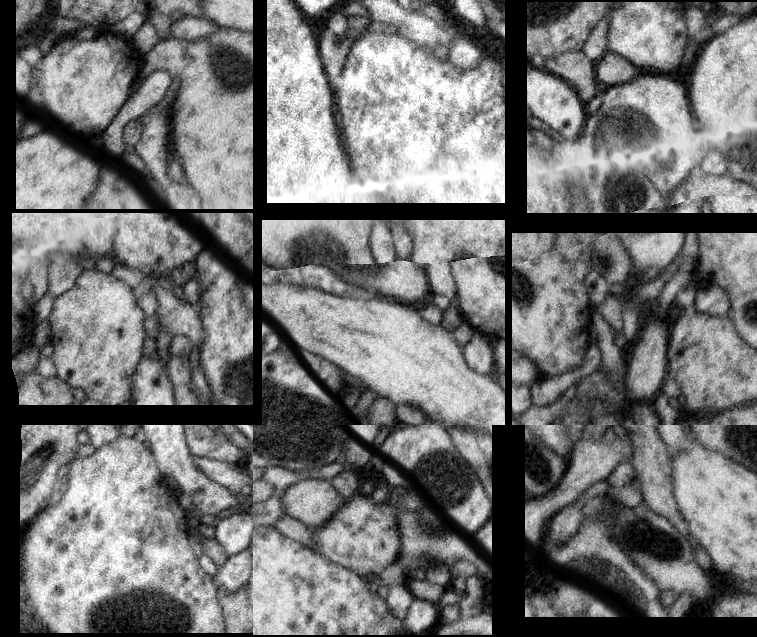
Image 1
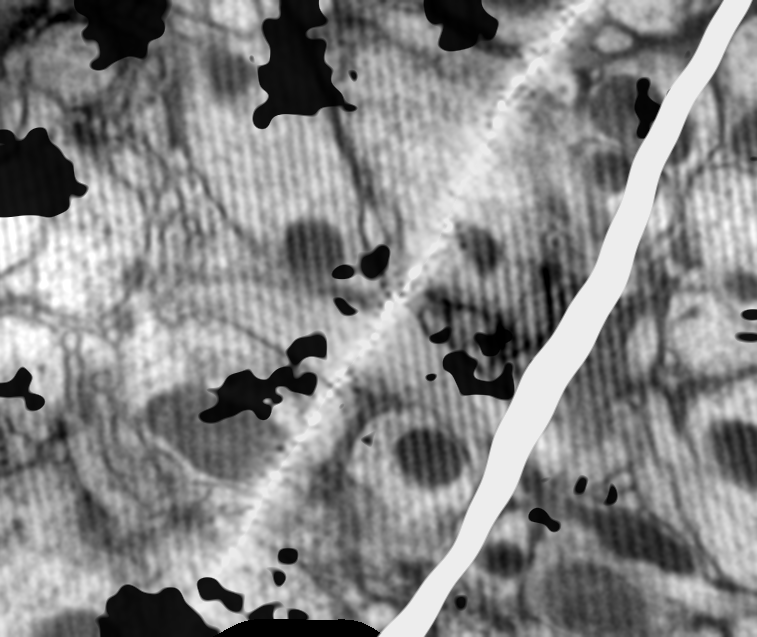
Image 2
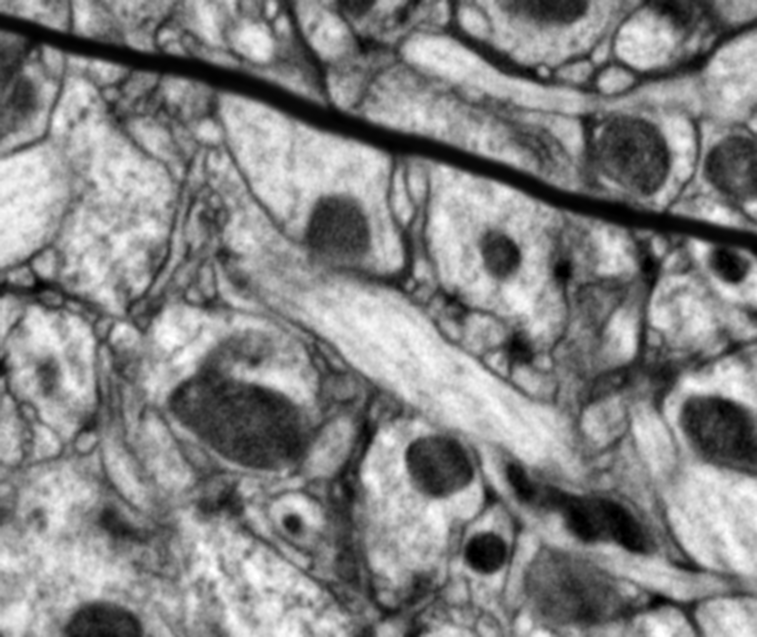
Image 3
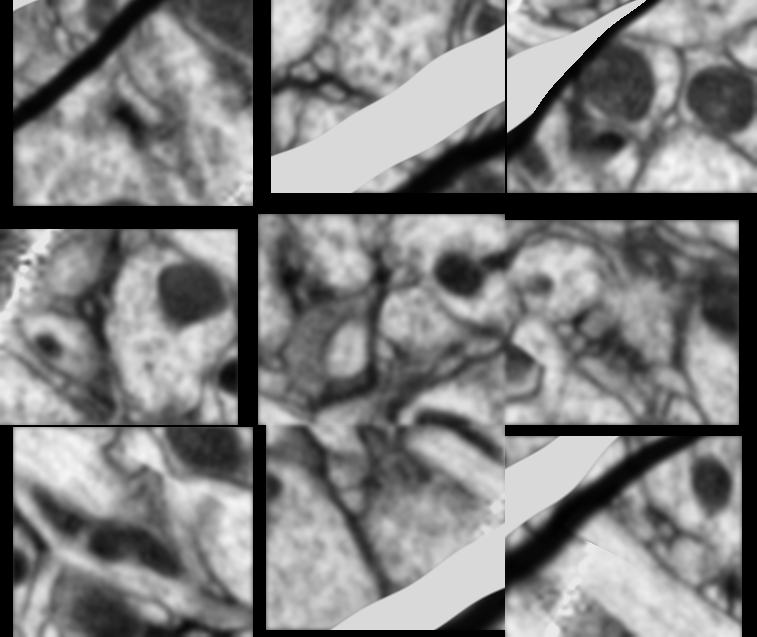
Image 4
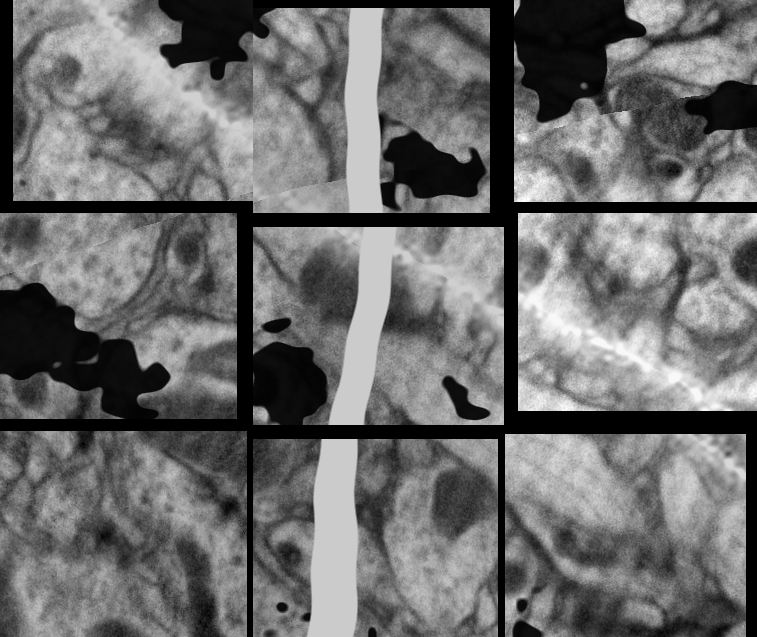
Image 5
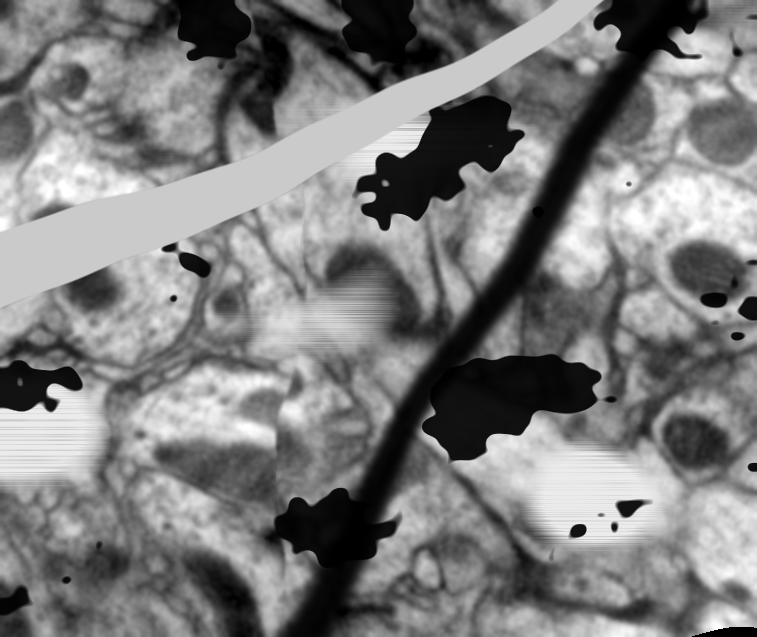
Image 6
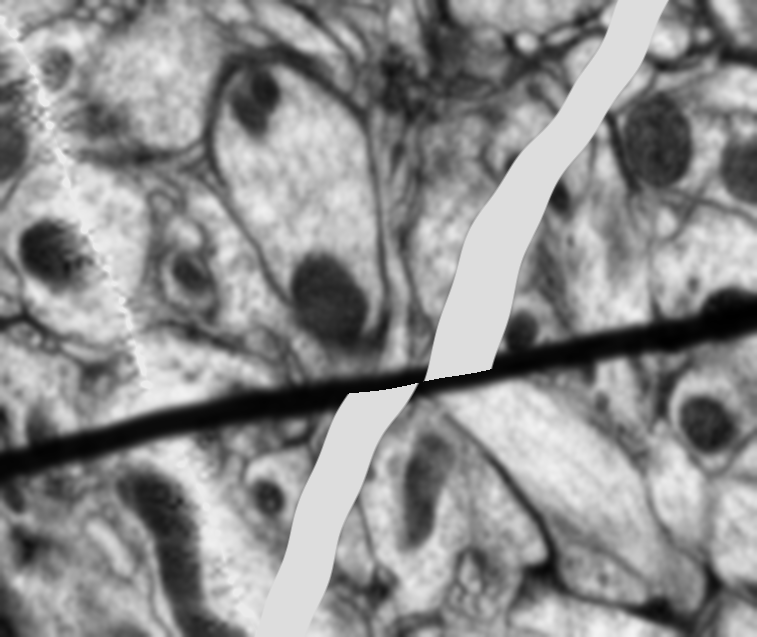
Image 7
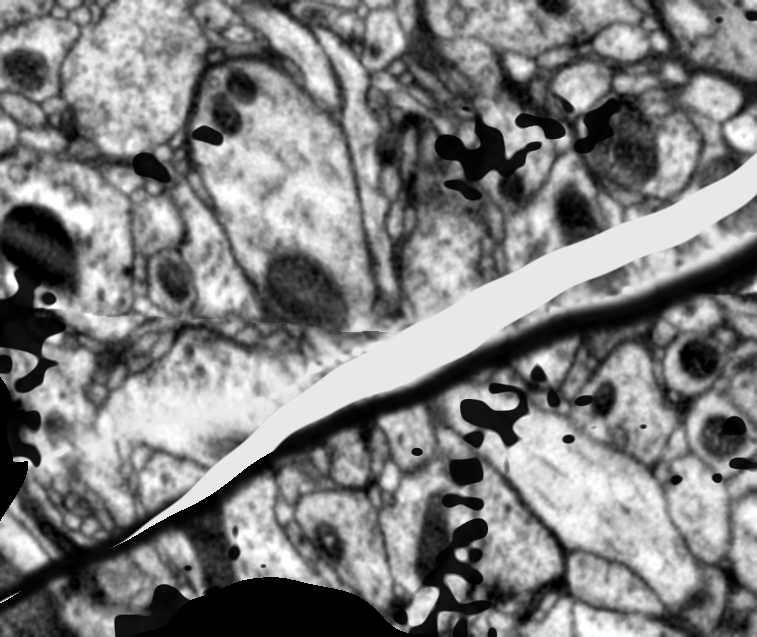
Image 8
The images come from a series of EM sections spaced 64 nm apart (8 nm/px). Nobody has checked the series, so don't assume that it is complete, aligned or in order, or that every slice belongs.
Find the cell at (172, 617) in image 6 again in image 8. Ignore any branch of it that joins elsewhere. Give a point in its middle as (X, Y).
(146, 556)

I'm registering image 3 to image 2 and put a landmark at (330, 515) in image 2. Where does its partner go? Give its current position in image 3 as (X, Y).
(348, 528)

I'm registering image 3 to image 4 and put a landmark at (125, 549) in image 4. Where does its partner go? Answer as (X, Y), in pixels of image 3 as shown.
(598, 527)

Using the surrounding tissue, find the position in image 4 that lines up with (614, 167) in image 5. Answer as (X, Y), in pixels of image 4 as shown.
(558, 140)

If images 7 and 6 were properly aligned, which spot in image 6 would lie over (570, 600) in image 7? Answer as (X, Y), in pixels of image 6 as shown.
(545, 604)

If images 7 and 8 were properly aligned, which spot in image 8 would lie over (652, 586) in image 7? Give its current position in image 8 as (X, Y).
(668, 592)

